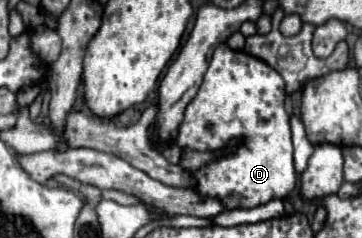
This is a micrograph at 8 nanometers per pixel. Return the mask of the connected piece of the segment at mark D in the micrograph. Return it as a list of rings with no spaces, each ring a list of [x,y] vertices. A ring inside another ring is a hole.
[[[226,43],[216,47],[212,61],[208,65],[208,71],[204,75],[204,81],[196,93],[196,97],[188,103],[184,111],[184,121],[178,127],[178,133],[172,137],[168,145],[156,145],[158,151],[170,161],[180,165],[182,155],[186,149],[190,151],[202,151],[202,153],[216,153],[216,157],[206,163],[204,167],[196,171],[188,171],[192,179],[196,179],[196,191],[198,195],[208,195],[212,199],[220,199],[224,203],[224,209],[252,209],[258,205],[264,205],[272,199],[284,199],[294,187],[296,187],[296,169],[292,159],[292,137],[290,137],[290,119],[284,107],[286,101],[286,89],[284,79],[278,71],[274,71],[270,65],[266,65],[262,59],[256,59],[244,51],[230,49]],[[230,141],[240,141],[234,151],[226,151]]]

